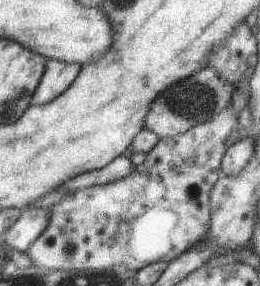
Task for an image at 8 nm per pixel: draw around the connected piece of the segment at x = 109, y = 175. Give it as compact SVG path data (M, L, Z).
M119 156L110 165L101 170L94 170L88 173L80 174L78 177L67 181L60 188L69 188L76 191L87 187L97 185L109 185L112 182L128 177L135 170L135 164L127 156Z

